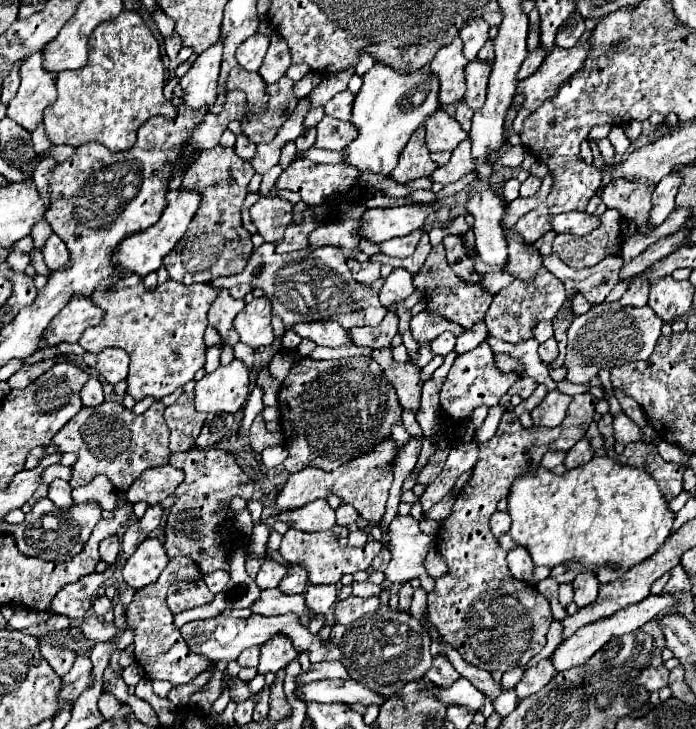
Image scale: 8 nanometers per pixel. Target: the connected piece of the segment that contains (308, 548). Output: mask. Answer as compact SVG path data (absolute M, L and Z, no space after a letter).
M289 530L283 536L279 554L283 556L283 560L287 564L299 564L303 568L307 568L309 574L309 582L311 584L337 584L341 582L341 576L345 574L355 574L359 570L367 570L373 562L373 558L379 554L381 544L379 542L367 542L361 548L351 550L351 546L341 548L337 544L337 536L331 530L325 532L301 532L301 530Z

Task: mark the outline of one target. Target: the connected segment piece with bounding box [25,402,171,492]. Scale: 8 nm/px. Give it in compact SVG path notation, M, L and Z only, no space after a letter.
M103 402L99 408L81 408L77 416L63 426L63 432L55 436L55 444L51 444L51 448L35 448L35 452L31 452L25 468L35 468L45 454L73 452L77 454L77 462L71 468L73 488L85 486L95 476L105 474L119 492L125 492L145 470L169 464L169 428L163 420L163 410L163 402L153 402L153 406L139 416L117 402Z

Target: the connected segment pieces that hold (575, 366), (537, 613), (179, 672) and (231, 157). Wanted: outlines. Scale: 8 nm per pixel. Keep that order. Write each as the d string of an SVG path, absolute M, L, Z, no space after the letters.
M619 302L593 306L587 314L577 316L569 330L569 354L565 358L567 364L567 380L573 384L585 384L589 388L589 380L599 374L601 368L615 368L635 360L647 360L655 350L655 342L661 336L663 320L649 308L631 308L621 306Z
M589 392L573 396L567 416L565 416L563 424L559 424L557 428L539 428L539 426L523 428L519 418L515 416L515 412L507 410L501 418L497 434L489 442L479 444L479 462L473 468L473 478L459 492L459 496L453 504L451 516L441 524L441 530L437 534L437 546L439 546L441 556L447 560L449 570L445 576L435 580L435 586L429 592L429 600L427 600L429 620L437 628L441 638L449 646L453 646L463 656L465 662L469 662L477 668L483 668L487 672L495 672L495 670L507 672L515 666L529 664L529 660L537 652L541 652L541 648L545 646L545 636L547 636L549 624L553 622L549 602L543 594L537 592L537 588L533 584L523 584L521 580L515 580L511 576L507 560L505 560L507 552L499 546L495 536L491 536L489 518L495 512L497 502L507 496L511 482L517 476L521 476L523 472L527 472L529 468L533 468L533 464L539 466L545 452L569 450L575 442L579 442L585 436L589 424L593 422L593 416L595 416L595 404L597 404L597 398Z
M175 556L167 564L165 572L159 576L155 584L149 584L147 588L137 590L133 602L125 610L125 630L133 632L133 646L135 646L135 658L143 666L149 680L169 680L173 686L187 684L195 676L203 672L211 662L205 656L189 652L189 646L185 644L179 628L173 624L173 614L167 608L167 588L171 582L187 580L187 582L199 582L203 574L199 572L199 566L189 556Z
M215 146L199 152L197 162L187 168L181 188L195 188L201 194L201 206L189 224L189 244L177 244L173 252L163 258L171 280L189 286L193 282L207 284L219 276L243 272L253 244L251 234L241 224L241 206L253 174L251 162L241 160L233 148Z

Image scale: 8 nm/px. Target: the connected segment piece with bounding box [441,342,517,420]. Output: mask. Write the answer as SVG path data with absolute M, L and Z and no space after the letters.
M481 342L471 352L465 352L455 358L449 376L441 386L441 412L449 418L465 420L473 414L477 406L495 406L515 382L515 376L503 376L503 372L495 368L491 346L487 342Z

